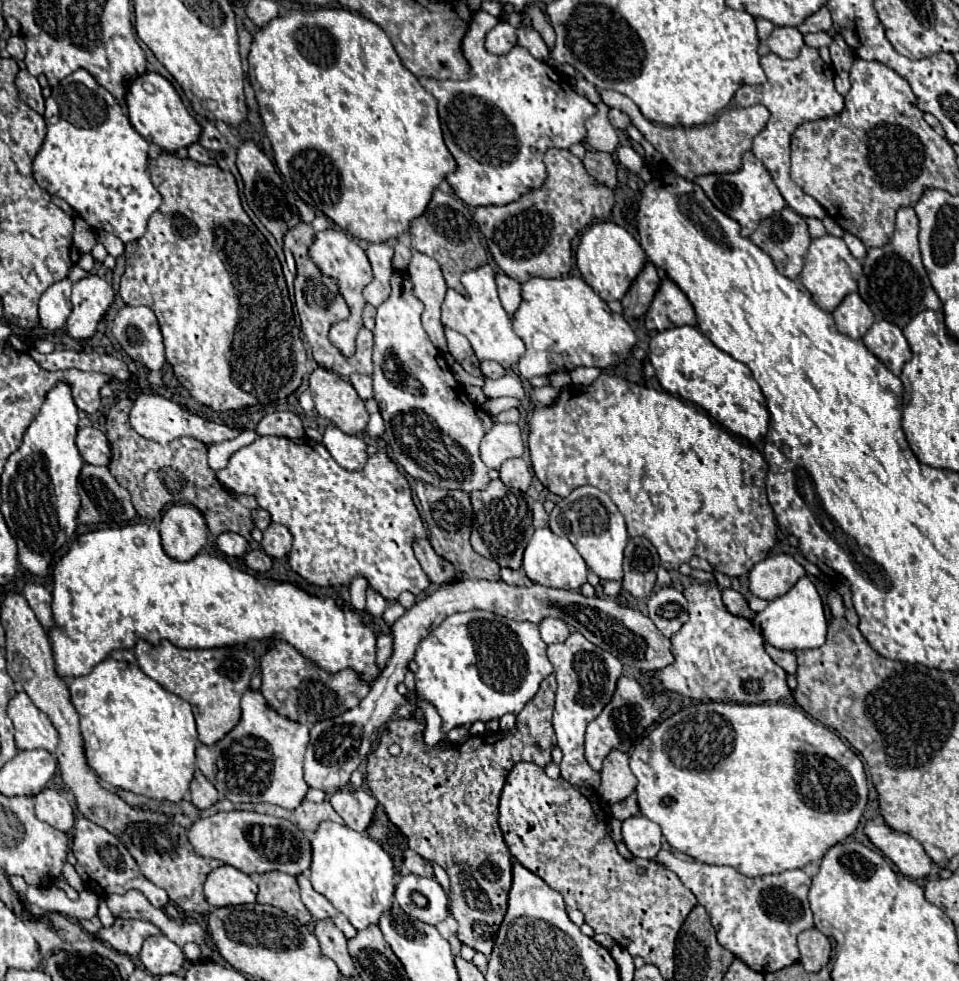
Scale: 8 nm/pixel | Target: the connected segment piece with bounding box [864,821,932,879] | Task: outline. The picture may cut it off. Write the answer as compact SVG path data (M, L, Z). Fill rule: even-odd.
M874 821L864 823L864 833L888 859L894 861L894 865L906 877L920 879L930 873L932 859L928 857L924 847L908 833L894 831L886 823L874 823Z

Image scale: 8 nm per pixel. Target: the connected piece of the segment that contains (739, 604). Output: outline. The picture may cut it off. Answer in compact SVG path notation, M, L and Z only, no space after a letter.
M724 589L722 591L722 601L724 601L724 605L728 607L728 611L732 615L740 615L740 617L746 617L746 619L752 619L754 617L754 611L750 609L750 605L742 597L742 593L738 593L734 589Z

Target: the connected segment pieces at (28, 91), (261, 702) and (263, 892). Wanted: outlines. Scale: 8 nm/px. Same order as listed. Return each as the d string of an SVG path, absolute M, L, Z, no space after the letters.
M26 69L18 73L16 77L16 87L18 87L18 93L20 93L20 99L30 105L36 113L44 113L44 97L42 97L42 89L40 89L40 83L36 77L32 77Z
M248 689L242 695L240 723L218 743L196 747L196 765L218 793L232 803L272 803L284 809L298 807L308 785L302 765L308 745L308 727L274 713L260 691Z
M272 871L264 875L252 875L252 879L258 879L258 903L274 905L288 915L294 915L302 925L310 925L312 915L300 899L296 877Z

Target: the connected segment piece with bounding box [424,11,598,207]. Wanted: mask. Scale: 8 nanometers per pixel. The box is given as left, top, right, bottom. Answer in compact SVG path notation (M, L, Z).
M478 11L470 21L470 29L462 41L464 55L472 65L472 77L468 81L426 79L424 83L424 89L438 99L444 143L458 163L456 171L450 173L446 179L454 193L470 207L506 205L520 199L530 189L540 187L546 179L546 167L542 161L544 153L550 147L568 149L570 145L584 141L586 137L584 123L590 115L594 115L594 111L598 111L596 105L592 105L586 97L578 95L566 79L554 73L548 63L534 59L530 51L526 51L526 47L516 45L506 55L494 55L486 51L484 47L486 33L496 23L498 17L486 11Z

